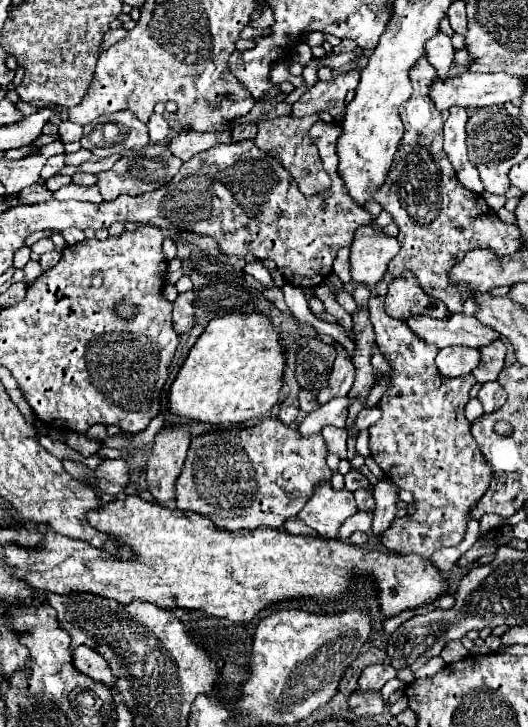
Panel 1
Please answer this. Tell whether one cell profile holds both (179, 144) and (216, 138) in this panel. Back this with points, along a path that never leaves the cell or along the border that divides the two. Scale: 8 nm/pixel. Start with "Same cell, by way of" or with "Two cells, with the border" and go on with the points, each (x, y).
Same cell, by way of (197, 146)

